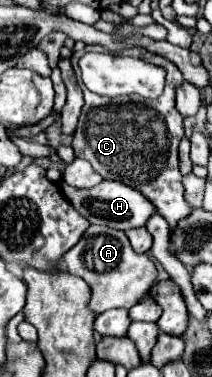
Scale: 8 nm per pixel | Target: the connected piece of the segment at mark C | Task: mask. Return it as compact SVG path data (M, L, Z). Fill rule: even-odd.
M125 48L121 50L121 54L141 58L155 66L163 66L167 72L165 90L159 98L149 98L149 104L147 98L141 98L137 94L113 100L83 90L85 106L79 118L79 126L73 134L73 150L77 158L89 160L91 166L105 180L119 180L141 190L173 228L181 218L191 212L189 204L183 198L177 158L177 146L183 138L183 116L175 108L175 88L183 82L183 76L173 62L145 48Z

